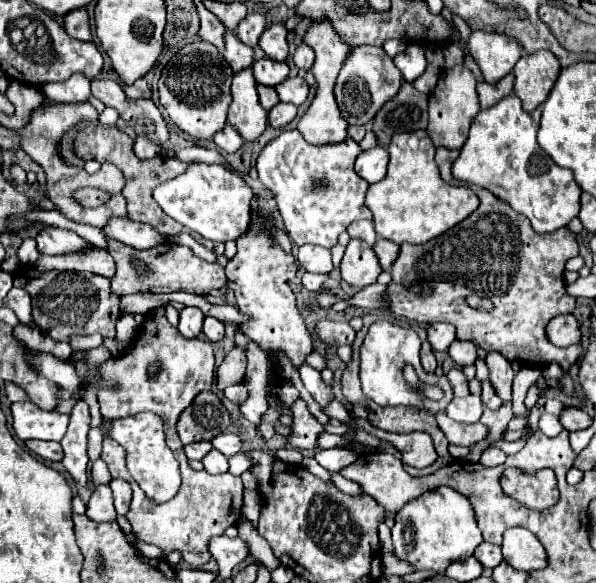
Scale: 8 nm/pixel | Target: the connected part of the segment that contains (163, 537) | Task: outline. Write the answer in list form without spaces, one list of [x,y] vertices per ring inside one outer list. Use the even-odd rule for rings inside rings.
[[[104,433],[104,449],[102,459],[106,461],[112,477],[122,477],[132,485],[134,497],[130,503],[130,511],[126,513],[126,519],[132,525],[132,533],[152,545],[158,545],[166,553],[180,549],[184,555],[184,561],[192,567],[202,567],[210,561],[208,555],[208,541],[214,535],[222,535],[230,525],[236,525],[236,521],[242,515],[242,479],[232,473],[218,475],[218,481],[212,481],[212,475],[206,471],[194,471],[188,465],[188,459],[184,453],[176,455],[176,461],[180,463],[182,471],[182,487],[180,493],[168,501],[168,503],[154,503],[150,501],[144,491],[136,485],[136,481],[130,477],[126,467],[126,451],[114,439]]]

